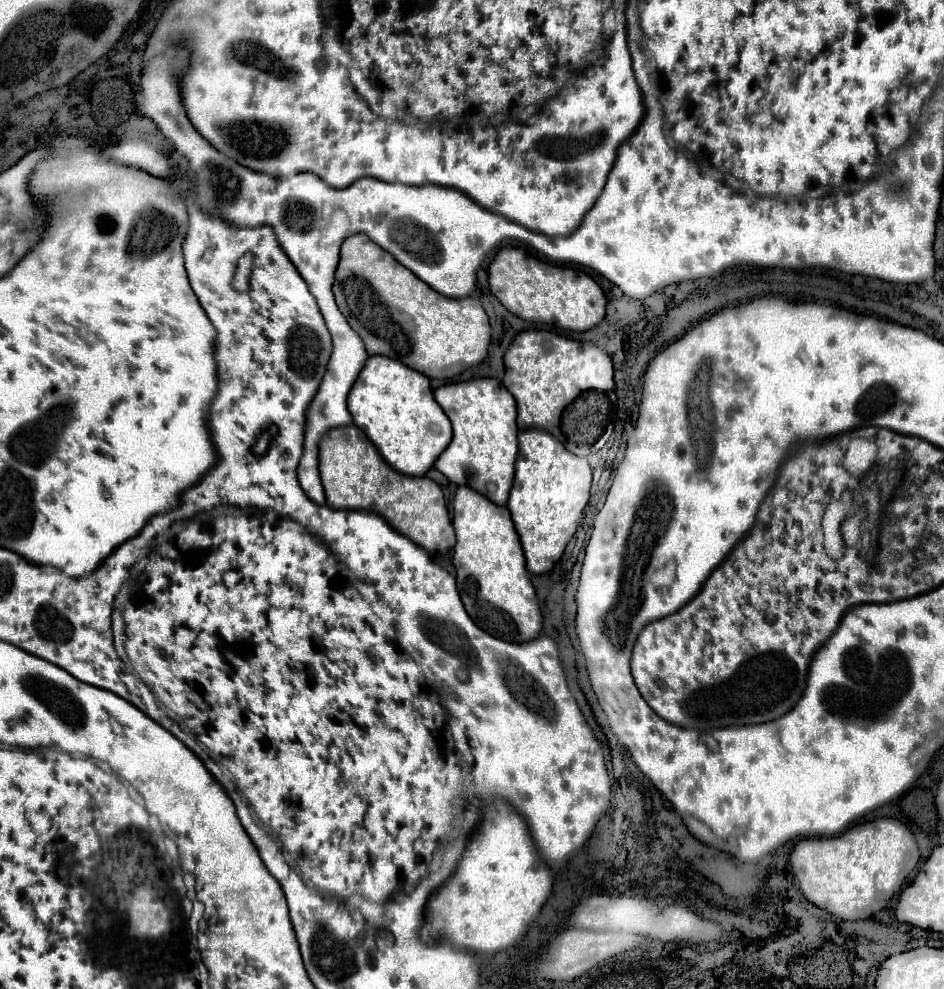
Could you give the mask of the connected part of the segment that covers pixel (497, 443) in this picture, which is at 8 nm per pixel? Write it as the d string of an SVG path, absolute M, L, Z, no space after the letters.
M473 379L435 389L435 401L453 425L453 441L435 461L435 469L455 485L473 481L473 489L489 501L507 505L517 455L517 411L513 395L497 379Z

